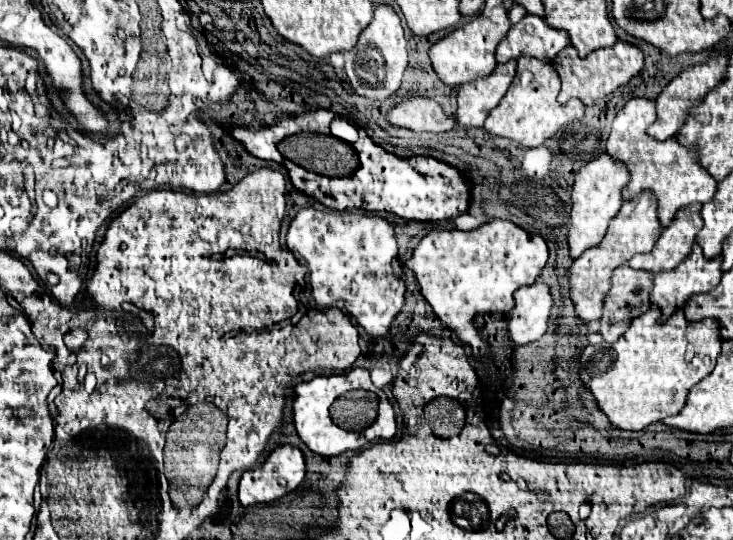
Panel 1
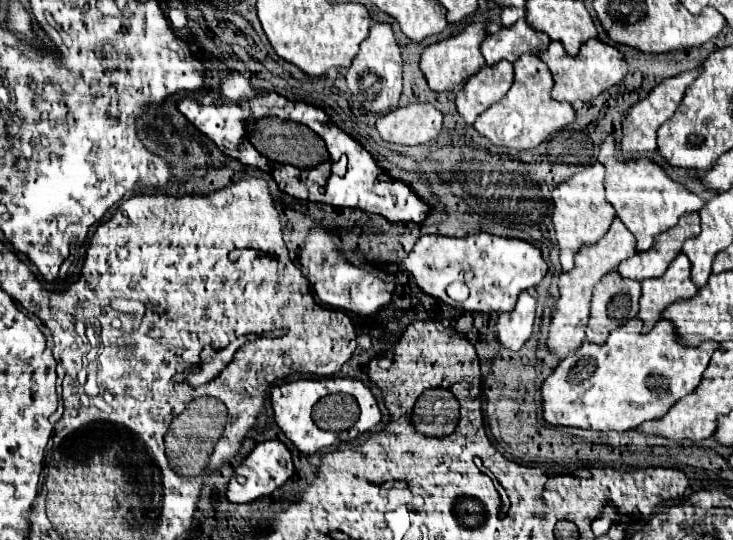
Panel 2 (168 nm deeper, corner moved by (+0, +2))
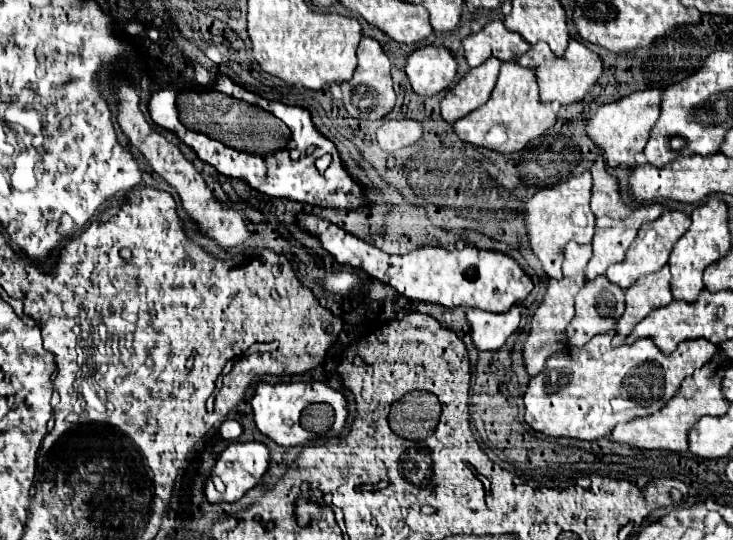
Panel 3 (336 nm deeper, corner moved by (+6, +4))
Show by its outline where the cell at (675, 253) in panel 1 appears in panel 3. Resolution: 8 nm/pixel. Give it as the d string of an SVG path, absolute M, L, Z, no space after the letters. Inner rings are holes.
M666 210L662 212L662 216L654 222L648 222L640 228L638 232L638 238L632 242L632 246L628 248L626 252L626 258L614 266L610 266L606 270L606 278L612 282L612 284L618 284L622 288L630 288L638 276L644 276L644 274L652 274L652 272L658 272L660 268L666 266L668 262L668 256L670 256L670 250L672 246L680 240L680 236L688 230L690 226L690 218L684 214L684 212L678 212L678 210Z

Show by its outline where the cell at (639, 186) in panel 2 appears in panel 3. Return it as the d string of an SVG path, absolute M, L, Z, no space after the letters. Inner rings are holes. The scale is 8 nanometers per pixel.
M594 162L590 172L592 172L592 180L594 180L590 208L596 216L596 234L592 240L594 254L586 266L586 280L594 280L596 276L602 276L608 266L624 260L624 254L626 254L628 246L634 242L640 226L644 222L656 220L664 212L664 206L660 206L660 204L634 204L634 202L626 204L626 202L622 202L620 192L618 192L618 182L602 168L602 162Z

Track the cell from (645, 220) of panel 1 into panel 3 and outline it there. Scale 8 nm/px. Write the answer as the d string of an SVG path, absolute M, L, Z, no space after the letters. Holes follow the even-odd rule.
M568 242L566 250L564 250L564 264L562 264L564 278L562 280L548 280L548 290L544 294L544 300L536 308L536 312L532 316L532 322L530 322L528 338L522 344L522 358L524 358L524 368L526 368L528 376L536 376L544 368L546 360L556 350L566 346L564 330L566 330L566 326L568 326L568 322L572 320L572 314L574 314L574 296L586 284L586 280L584 280L584 266L588 264L590 258L592 258L592 246L590 244Z

